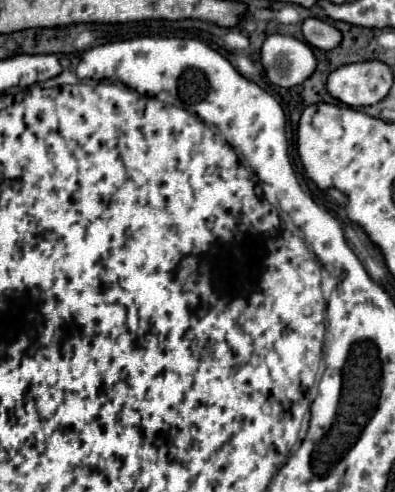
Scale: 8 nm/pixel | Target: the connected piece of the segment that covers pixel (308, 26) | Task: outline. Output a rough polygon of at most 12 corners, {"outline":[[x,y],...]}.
{"outline":[[319,18],[303,22],[303,36],[321,52],[343,38],[335,26]]}

